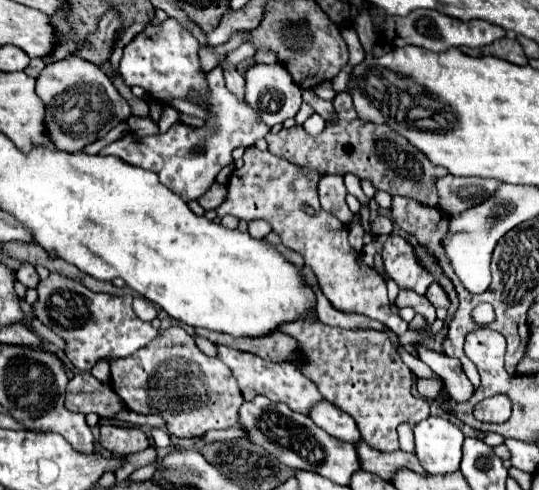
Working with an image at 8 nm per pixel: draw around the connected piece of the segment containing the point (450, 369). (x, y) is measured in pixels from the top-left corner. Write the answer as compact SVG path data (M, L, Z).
M418 347L418 357L420 361L424 361L436 375L440 375L446 383L446 389L448 389L448 395L462 403L466 399L470 399L470 395L474 393L474 387L472 383L466 379L460 363L444 353L436 353L436 351L430 351L426 347Z

